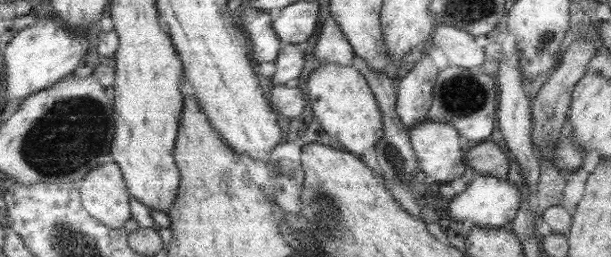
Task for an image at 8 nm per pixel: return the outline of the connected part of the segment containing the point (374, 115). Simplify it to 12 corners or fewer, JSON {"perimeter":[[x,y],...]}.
{"perimeter":[[352,65],[306,82],[324,132],[361,158],[383,133],[381,108]]}

